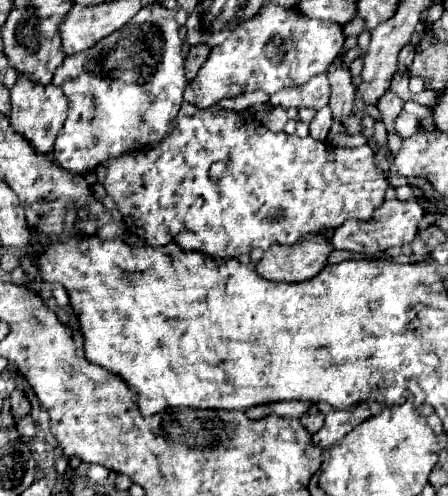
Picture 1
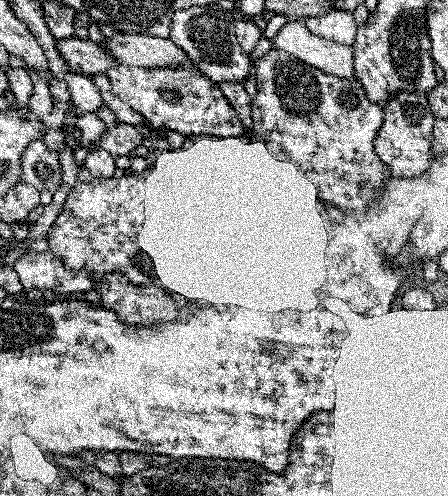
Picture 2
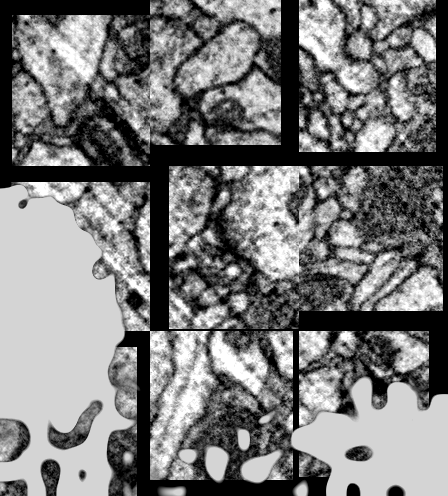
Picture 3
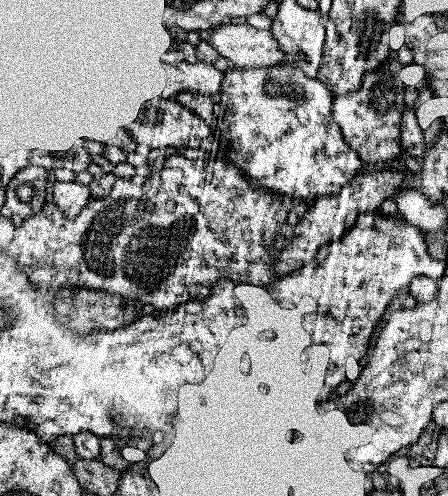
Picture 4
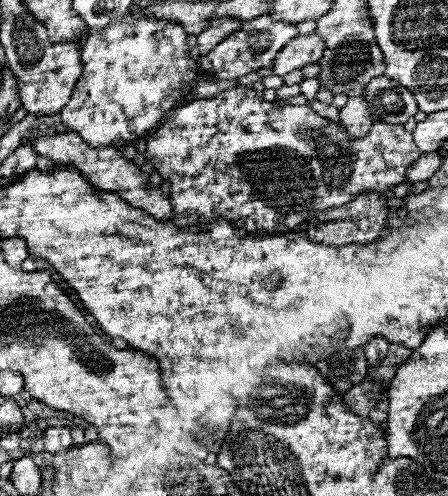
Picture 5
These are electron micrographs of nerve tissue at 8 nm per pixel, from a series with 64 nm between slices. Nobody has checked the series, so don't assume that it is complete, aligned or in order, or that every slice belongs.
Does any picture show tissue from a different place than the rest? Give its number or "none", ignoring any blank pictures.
3

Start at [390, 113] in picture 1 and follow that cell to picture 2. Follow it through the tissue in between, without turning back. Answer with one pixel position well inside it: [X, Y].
[54, 140]

